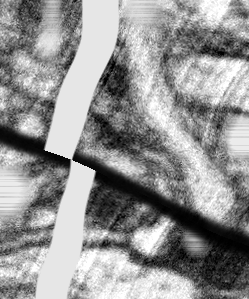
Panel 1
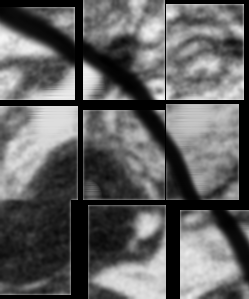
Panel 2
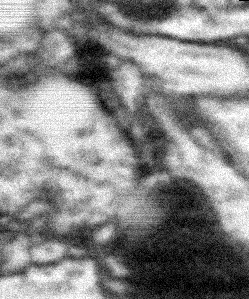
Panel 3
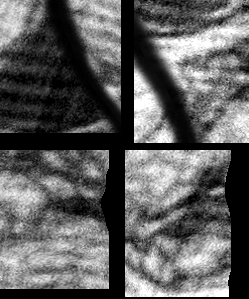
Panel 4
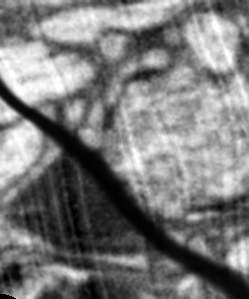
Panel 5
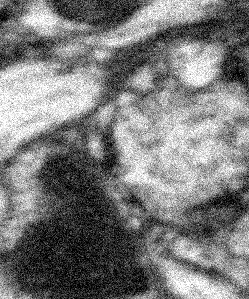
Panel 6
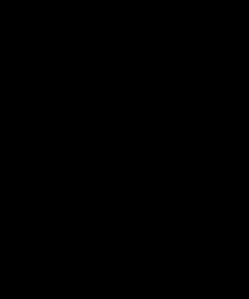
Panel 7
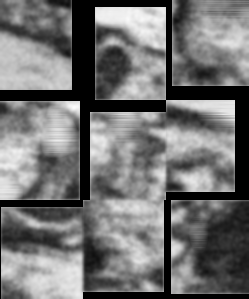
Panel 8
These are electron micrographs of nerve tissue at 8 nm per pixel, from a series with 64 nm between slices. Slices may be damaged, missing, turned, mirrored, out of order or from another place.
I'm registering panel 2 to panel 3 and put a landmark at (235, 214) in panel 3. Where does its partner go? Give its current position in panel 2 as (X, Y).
(8, 184)

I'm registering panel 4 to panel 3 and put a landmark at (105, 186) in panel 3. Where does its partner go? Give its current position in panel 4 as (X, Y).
(83, 12)

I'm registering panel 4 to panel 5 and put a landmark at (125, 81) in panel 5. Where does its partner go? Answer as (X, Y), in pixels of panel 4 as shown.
(223, 101)

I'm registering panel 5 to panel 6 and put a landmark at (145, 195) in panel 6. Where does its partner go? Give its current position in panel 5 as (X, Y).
(142, 178)

